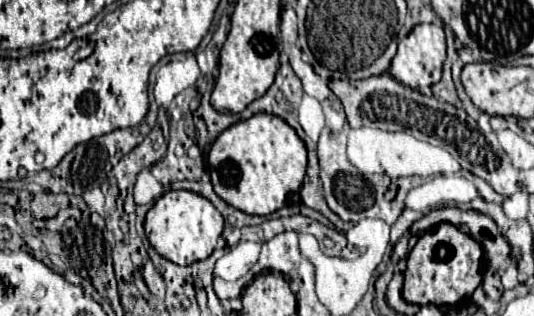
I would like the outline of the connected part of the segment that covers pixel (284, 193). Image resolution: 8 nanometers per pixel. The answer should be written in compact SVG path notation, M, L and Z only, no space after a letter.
M257 113L225 129L213 141L207 155L207 171L215 193L247 215L271 215L285 207L289 195L301 189L305 169L305 143L291 125L269 113Z

